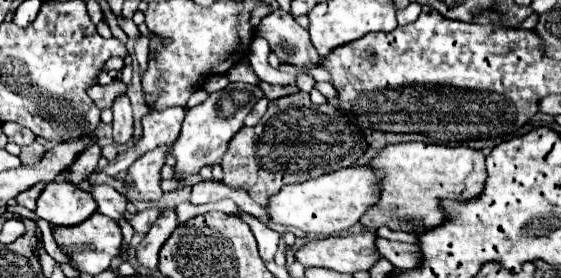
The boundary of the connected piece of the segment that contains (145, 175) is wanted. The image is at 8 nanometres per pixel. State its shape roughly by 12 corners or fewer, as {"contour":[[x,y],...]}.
{"contour":[[162,148],[146,152],[122,182],[96,170],[90,186],[112,186],[130,202],[162,196]]}

